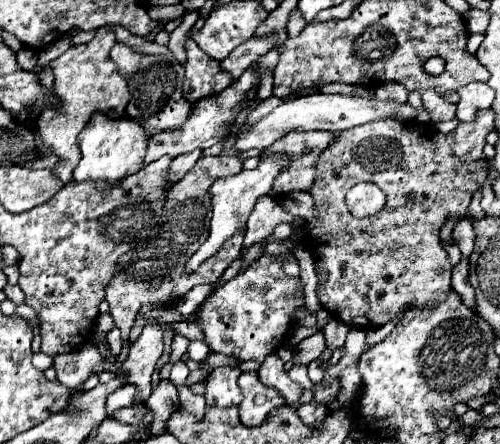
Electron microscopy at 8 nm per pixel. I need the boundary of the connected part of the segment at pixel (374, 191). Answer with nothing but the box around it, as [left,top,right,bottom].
[347,182,385,218]

